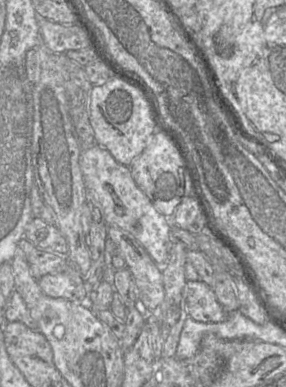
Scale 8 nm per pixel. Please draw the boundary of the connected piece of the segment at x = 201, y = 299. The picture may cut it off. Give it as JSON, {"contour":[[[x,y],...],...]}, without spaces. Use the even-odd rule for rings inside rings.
{"contour":[[[187,281],[186,309],[188,316],[200,322],[216,323],[228,317],[213,289],[203,281]]]}

